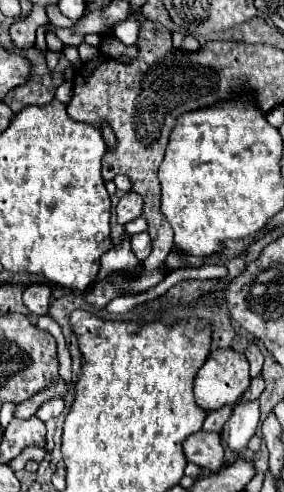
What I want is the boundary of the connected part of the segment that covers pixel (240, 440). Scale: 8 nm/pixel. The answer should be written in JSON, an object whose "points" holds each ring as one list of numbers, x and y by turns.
{"points":[[235,401,233,413,223,429,223,439,233,451,243,451,261,419,259,401]]}

